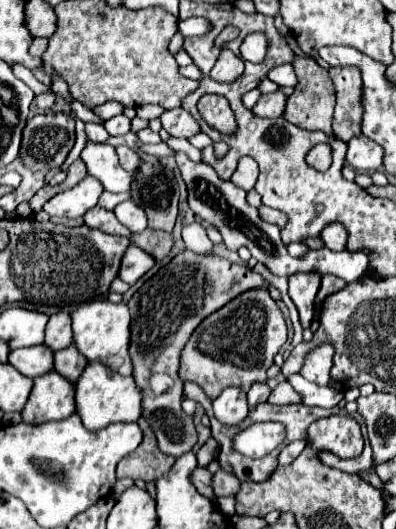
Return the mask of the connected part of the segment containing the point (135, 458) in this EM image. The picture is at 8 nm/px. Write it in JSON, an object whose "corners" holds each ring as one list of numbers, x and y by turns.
{"corners":[[140,418,140,420,142,420,142,428,144,428,144,440,134,452,130,452,128,456,124,456,118,462,116,474,118,474,118,478,128,476,132,480,140,478,144,482,150,482,150,480,160,478,164,472,168,472,176,458,160,452,158,444,156,444,156,436,154,436,148,420,146,418]]}

